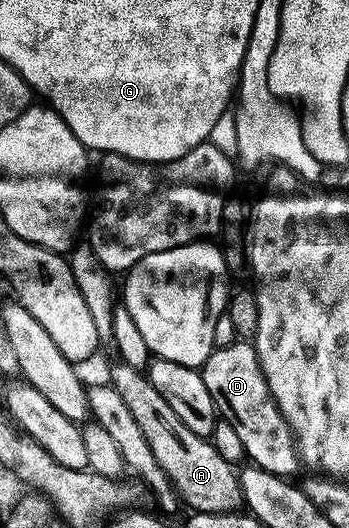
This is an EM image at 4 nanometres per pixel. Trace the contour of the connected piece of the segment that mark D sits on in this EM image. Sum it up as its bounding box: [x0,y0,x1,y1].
[200,342,299,477]

